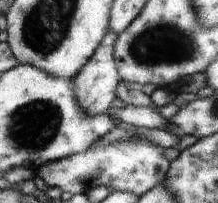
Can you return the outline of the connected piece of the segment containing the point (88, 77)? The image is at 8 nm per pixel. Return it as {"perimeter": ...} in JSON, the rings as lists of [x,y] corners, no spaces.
{"perimeter":[[[107,31],[107,40],[103,41],[103,48],[99,48],[99,56],[82,68],[73,78],[74,92],[77,94],[78,104],[87,116],[96,117],[111,112],[115,108],[117,86],[121,81],[117,61],[114,59],[114,44],[118,38],[114,32]]]}

